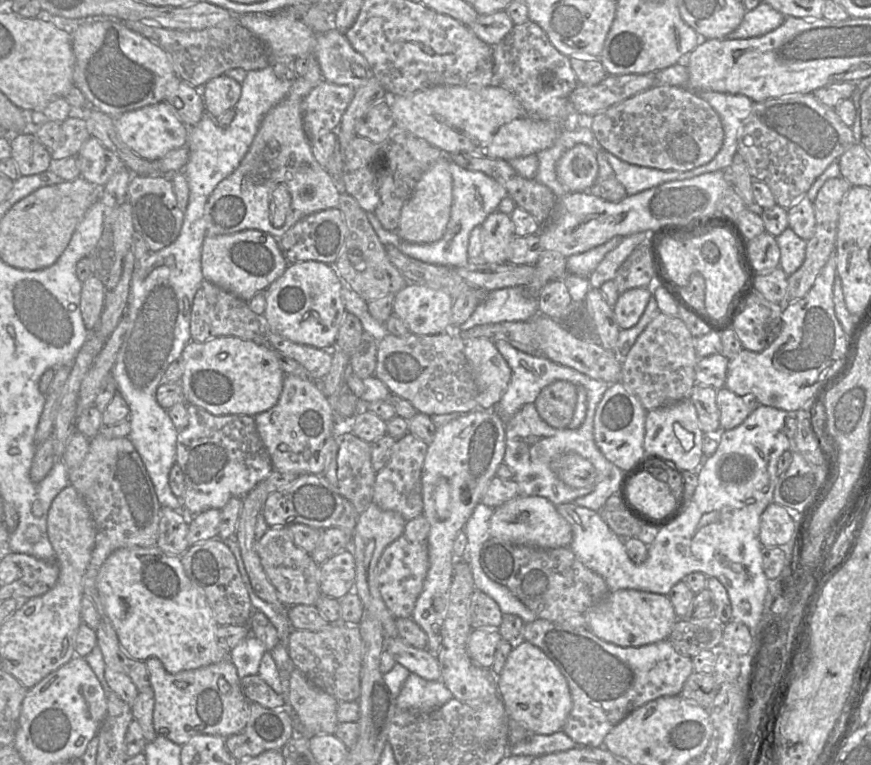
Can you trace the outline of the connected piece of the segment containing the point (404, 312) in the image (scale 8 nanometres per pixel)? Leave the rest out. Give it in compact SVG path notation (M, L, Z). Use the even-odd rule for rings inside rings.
M408 283L395 295L394 313L416 335L438 335L451 328L453 298L444 290Z

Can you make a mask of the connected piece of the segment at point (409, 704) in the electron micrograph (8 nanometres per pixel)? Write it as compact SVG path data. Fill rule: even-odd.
M410 673L395 698L398 711L431 711L453 698L441 680L426 680Z

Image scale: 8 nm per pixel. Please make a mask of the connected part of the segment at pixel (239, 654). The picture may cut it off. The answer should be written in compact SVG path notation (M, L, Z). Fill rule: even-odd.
M249 635L229 651L229 659L237 669L238 676L257 675L261 659L267 651L262 641Z

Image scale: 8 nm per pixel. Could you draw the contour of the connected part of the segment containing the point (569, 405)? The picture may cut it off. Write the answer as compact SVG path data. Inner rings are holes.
M559 380L543 388L534 405L540 418L549 426L565 429L572 420L576 402L576 386Z

